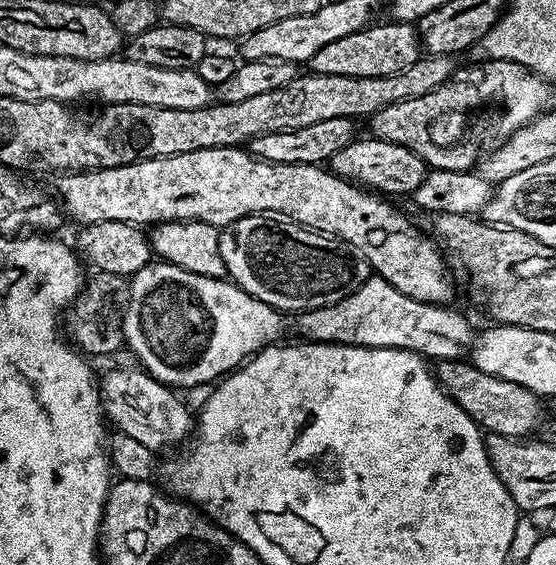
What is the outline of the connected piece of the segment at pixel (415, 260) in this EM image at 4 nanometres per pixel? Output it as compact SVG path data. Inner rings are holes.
M228 147L189 151L172 157L154 157L108 169L71 171L60 177L63 178L59 181L58 200L66 216L70 220L72 217L79 221L80 226L99 223L101 220L119 220L140 227L154 227L167 221L204 221L222 227L242 217L278 215L306 229L334 235L348 245L355 246L378 276L384 277L393 283L393 287L397 287L397 291L413 299L430 305L454 302L455 285L451 282L452 270L445 260L444 250L426 232L423 234L417 226L411 225L410 219L401 210L394 209L387 202L390 200L374 192L364 191L318 165L269 163L253 156L246 148Z

